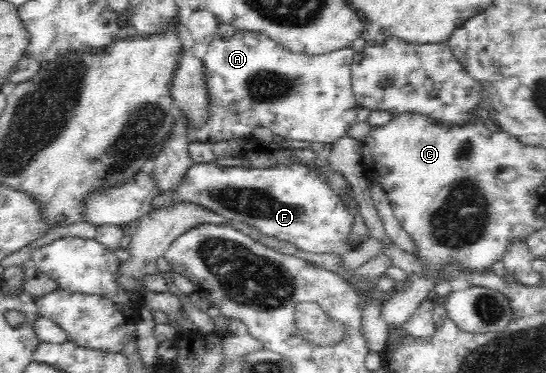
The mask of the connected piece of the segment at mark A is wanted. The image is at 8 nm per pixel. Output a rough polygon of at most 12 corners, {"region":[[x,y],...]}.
{"region":[[238,30],[208,47],[202,143],[267,128],[332,144],[356,121],[356,52]]}

